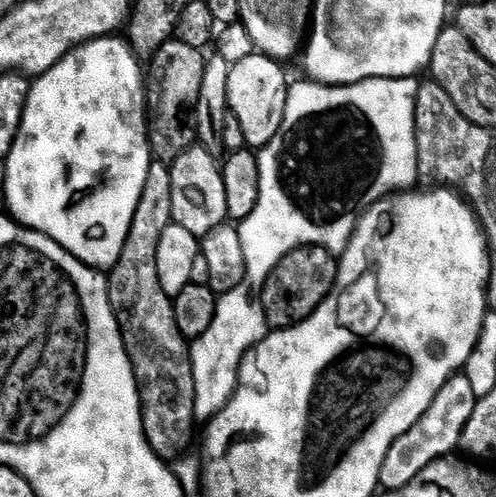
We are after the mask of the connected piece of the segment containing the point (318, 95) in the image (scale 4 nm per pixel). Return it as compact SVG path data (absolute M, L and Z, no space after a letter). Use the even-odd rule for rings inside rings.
M416 77L412 78L368 78L362 82L356 82L350 86L322 86L321 83L312 80L297 82L288 87L289 95L285 100L285 115L281 121L279 132L266 146L260 147L257 154L257 203L251 212L239 223L241 236L241 254L245 257L245 278L231 292L220 295L217 299L217 307L211 320L211 326L203 332L203 336L195 339L191 346L189 362L193 365L193 412L198 419L208 420L217 414L233 397L234 390L239 385L239 371L246 361L247 355L256 347L257 343L264 340L267 333L265 313L261 311L261 303L255 297L255 292L260 291L265 284L265 277L269 271L276 268L279 260L287 256L293 250L301 246L320 246L323 242L329 242L329 246L342 246L345 250L351 240L354 230L357 228L359 215L366 208L382 198L398 192L408 191L416 182L419 182L417 168L417 125L415 124L415 112L417 111L417 87ZM329 198L349 198L349 206L337 206L337 202L329 202Z

